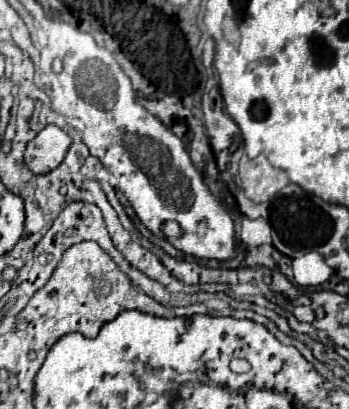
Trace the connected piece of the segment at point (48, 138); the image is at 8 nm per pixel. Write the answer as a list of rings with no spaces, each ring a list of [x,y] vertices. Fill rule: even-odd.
[[[48,125],[28,143],[24,161],[32,173],[46,175],[62,163],[70,143],[72,139],[64,129],[56,125]]]

